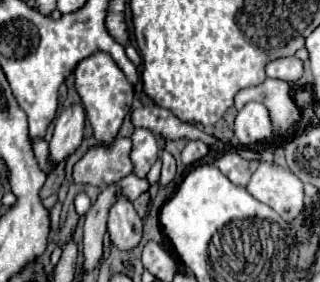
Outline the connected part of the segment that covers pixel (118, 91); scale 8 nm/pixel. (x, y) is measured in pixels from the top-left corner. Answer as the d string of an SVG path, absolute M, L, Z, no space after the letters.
M106 53L92 55L92 57L84 59L82 63L78 63L78 67L74 71L74 79L76 79L78 95L86 107L88 121L92 125L94 139L98 143L102 143L104 147L108 147L110 143L114 143L124 117L130 113L134 91L132 91L130 83L126 81L126 75L116 67L116 63Z

